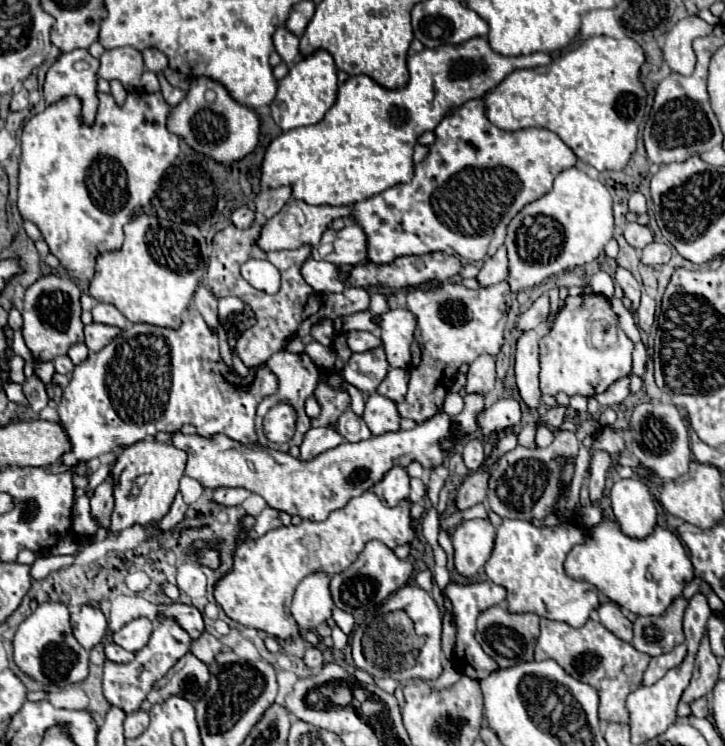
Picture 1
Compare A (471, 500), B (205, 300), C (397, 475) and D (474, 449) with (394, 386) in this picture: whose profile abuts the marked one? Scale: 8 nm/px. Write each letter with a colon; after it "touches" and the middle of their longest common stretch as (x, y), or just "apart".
A: apart
B: apart
C: apart
D: apart

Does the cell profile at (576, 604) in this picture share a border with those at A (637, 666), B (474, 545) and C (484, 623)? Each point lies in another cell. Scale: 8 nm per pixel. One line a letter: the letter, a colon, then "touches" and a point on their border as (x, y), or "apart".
A: touches (565, 622)
B: touches (491, 550)
C: touches (522, 613)

